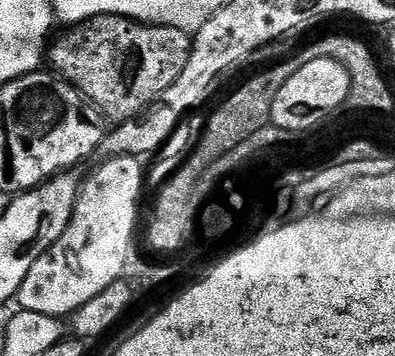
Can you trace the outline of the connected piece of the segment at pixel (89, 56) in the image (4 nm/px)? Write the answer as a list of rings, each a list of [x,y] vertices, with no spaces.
[[[95,16],[85,24],[69,27],[65,32],[68,32],[65,36],[56,36],[51,41],[50,51],[46,56],[47,63],[52,63],[51,71],[60,79],[73,84],[93,108],[103,113],[109,121],[112,119],[112,122],[139,116],[166,89],[174,86],[178,74],[186,70],[186,58],[190,58],[192,49],[192,36],[189,33],[174,30],[170,26],[138,24],[124,16]]]

